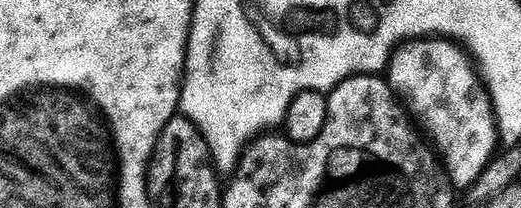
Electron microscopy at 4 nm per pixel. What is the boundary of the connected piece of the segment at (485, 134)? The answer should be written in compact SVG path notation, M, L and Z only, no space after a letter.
M440 37L414 39L404 44L393 52L393 58L389 60L387 82L392 87L393 94L407 104L412 118L420 124L424 134L431 140L432 146L439 152L444 170L454 188L472 188L491 160L489 150L492 149L493 139L495 143L497 135L497 116L493 114L493 103L474 64L462 54L458 44Z

